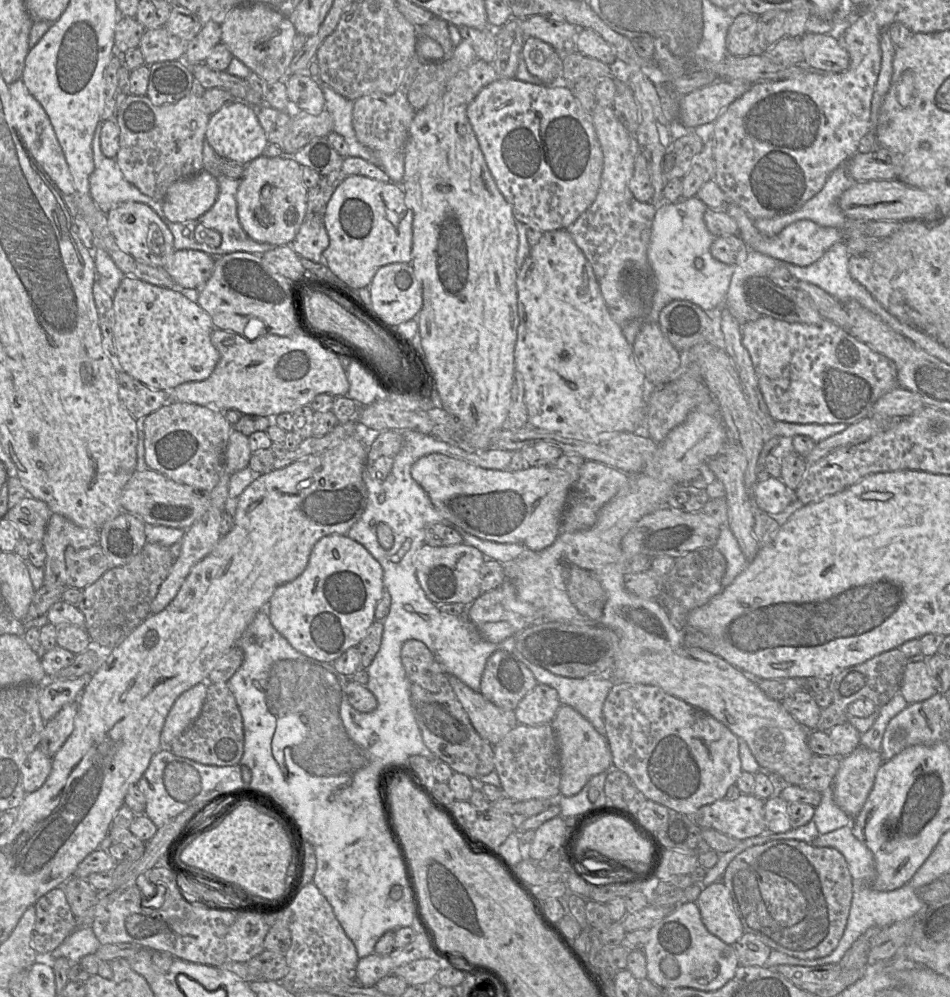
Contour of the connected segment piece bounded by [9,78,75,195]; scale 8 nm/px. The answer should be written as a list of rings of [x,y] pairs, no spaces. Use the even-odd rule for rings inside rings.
[[[21,78],[9,84],[9,92],[11,96],[13,125],[33,160],[48,175],[62,195],[75,193],[73,178],[63,150],[42,105],[31,95]]]

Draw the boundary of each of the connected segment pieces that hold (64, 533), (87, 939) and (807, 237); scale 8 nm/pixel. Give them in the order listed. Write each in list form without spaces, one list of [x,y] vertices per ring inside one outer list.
[[[52,513],[42,539],[46,551],[44,585],[66,584],[67,569],[65,551],[67,547],[80,550],[98,544],[99,528],[82,527],[59,513]]]
[[[78,927],[55,950],[47,954],[36,952],[36,963],[53,966],[56,959],[64,957],[72,964],[89,954],[94,954],[101,946],[92,927]]]
[[[729,204],[726,206],[726,212],[736,221],[739,230],[738,235],[744,240],[750,250],[801,267],[813,264],[819,260],[831,246],[844,240],[842,230],[833,227],[823,227],[811,220],[796,221],[786,226],[777,235],[766,236],[757,229],[755,220],[740,206]]]

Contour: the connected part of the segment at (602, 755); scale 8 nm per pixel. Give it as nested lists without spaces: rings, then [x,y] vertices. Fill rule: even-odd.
[[[561,704],[551,726],[559,747],[561,796],[578,794],[593,776],[613,768],[612,753],[606,737],[599,734],[592,724],[576,710]]]

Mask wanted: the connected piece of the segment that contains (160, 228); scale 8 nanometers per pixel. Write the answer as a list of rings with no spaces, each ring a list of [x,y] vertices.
[[[140,202],[118,204],[107,213],[107,223],[118,247],[140,262],[165,268],[175,251],[171,231],[157,213],[146,204]]]

